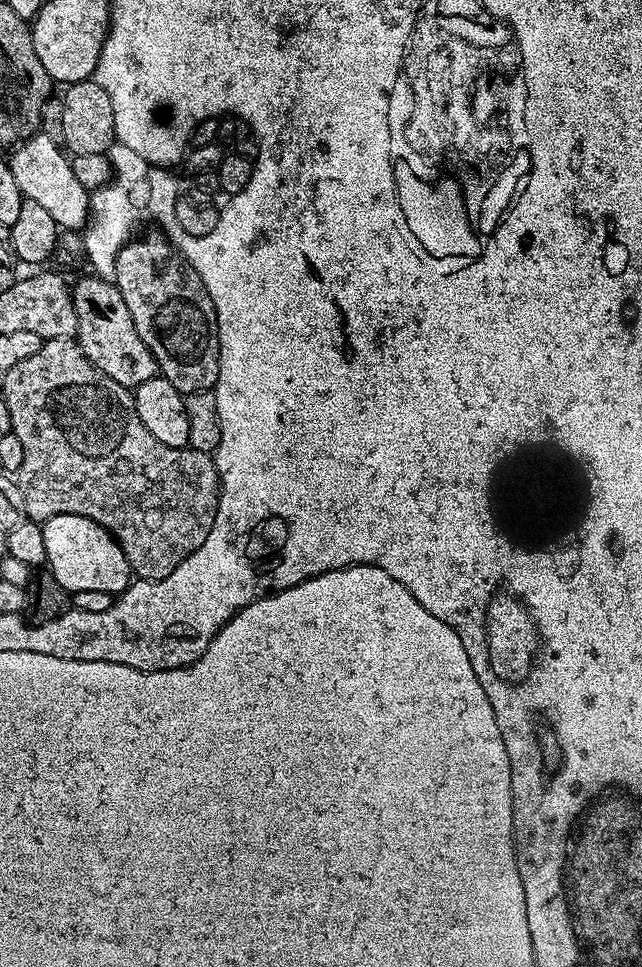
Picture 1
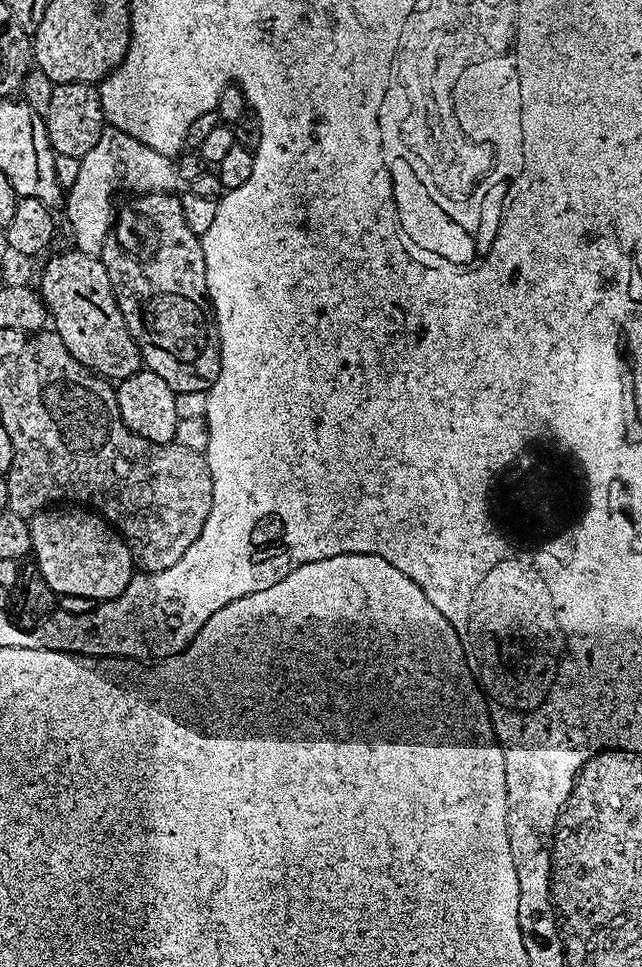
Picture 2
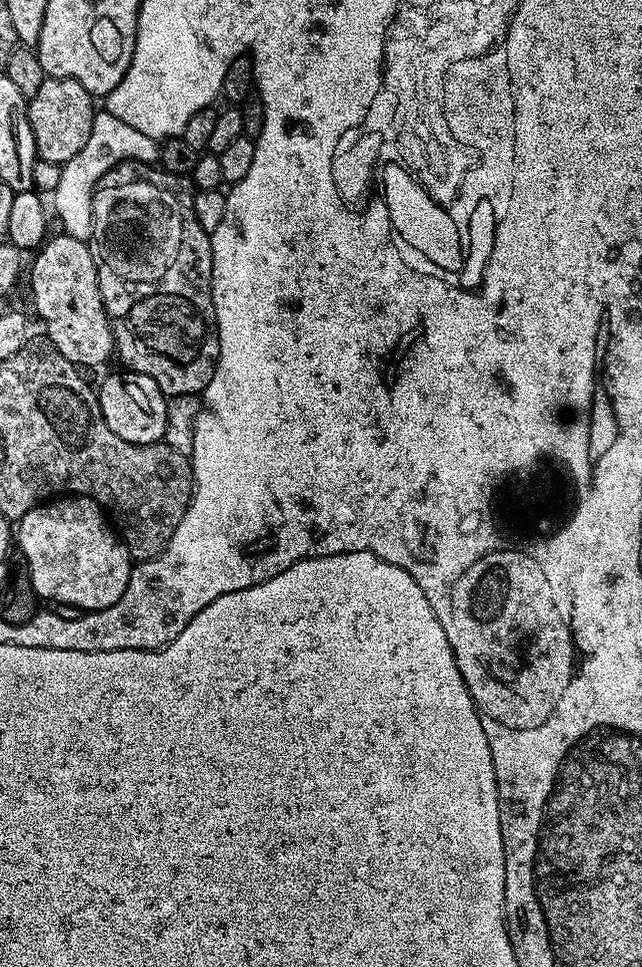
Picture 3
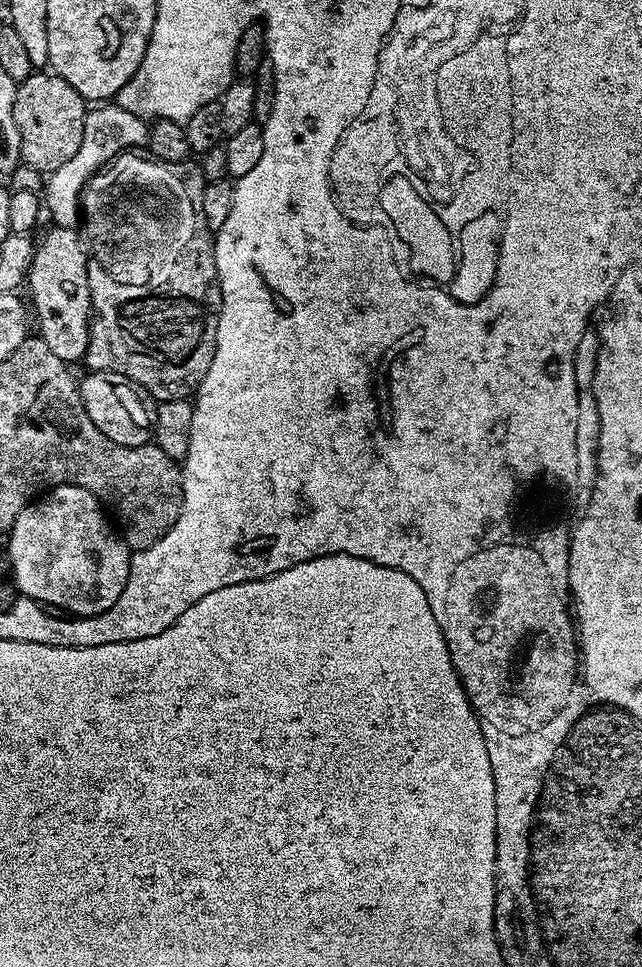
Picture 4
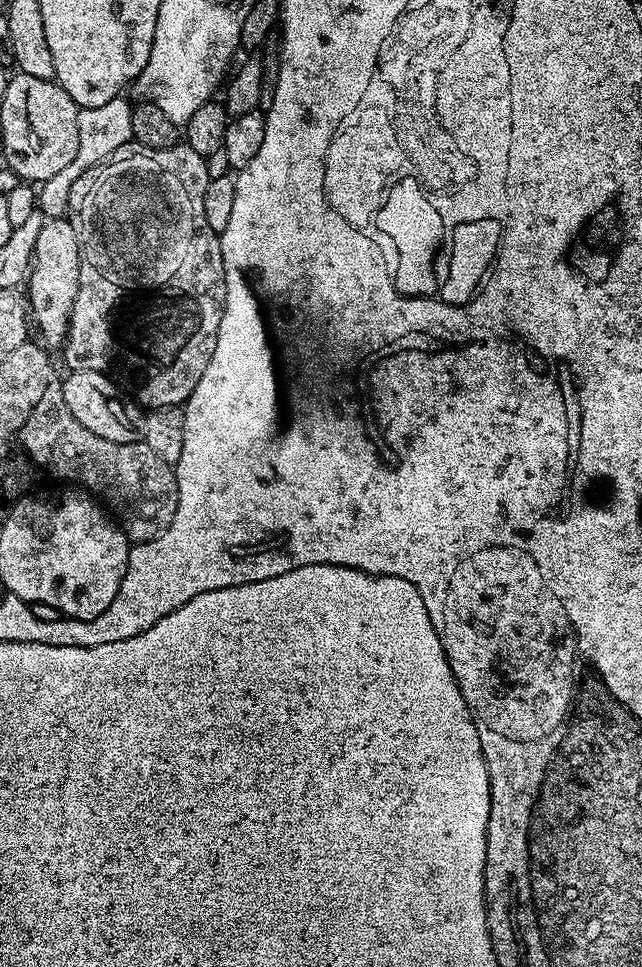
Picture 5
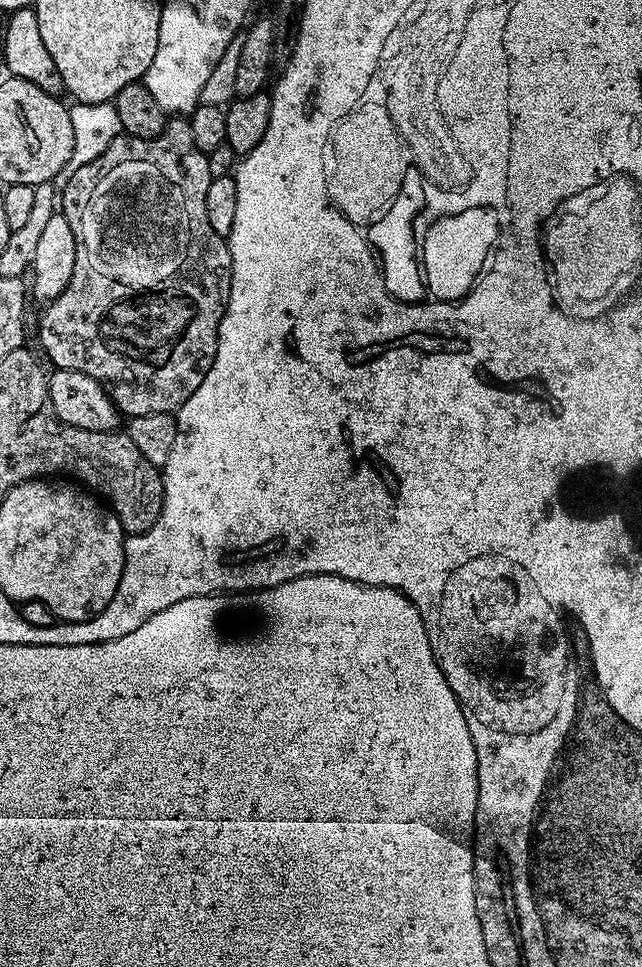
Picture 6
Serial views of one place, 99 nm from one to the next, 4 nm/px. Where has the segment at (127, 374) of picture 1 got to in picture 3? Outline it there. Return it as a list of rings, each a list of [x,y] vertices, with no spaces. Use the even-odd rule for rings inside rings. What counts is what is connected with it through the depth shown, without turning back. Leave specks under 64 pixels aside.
[[[67,235],[53,236],[45,239],[35,256],[36,261],[32,264],[32,300],[36,303],[37,314],[44,319],[44,328],[48,331],[47,339],[50,343],[62,354],[62,358],[84,370],[96,368],[108,359],[113,359],[116,339],[112,333],[112,321],[108,318],[102,294],[98,290],[94,258],[87,243]]]

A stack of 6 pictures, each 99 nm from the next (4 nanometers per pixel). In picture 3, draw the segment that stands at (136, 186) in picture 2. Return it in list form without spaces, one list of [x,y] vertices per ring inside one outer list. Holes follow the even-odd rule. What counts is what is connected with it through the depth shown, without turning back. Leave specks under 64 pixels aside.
[[[106,110],[97,111],[90,130],[89,141],[74,156],[61,165],[58,186],[50,196],[53,213],[63,224],[67,236],[88,241],[92,234],[93,191],[102,177],[113,171],[116,164],[128,158],[138,162],[155,163],[159,159],[159,143],[139,133],[134,126],[119,121]]]

